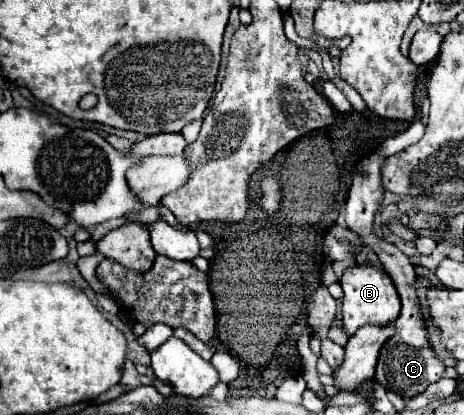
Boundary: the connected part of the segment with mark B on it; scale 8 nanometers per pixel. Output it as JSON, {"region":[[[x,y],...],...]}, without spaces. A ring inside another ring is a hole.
{"region":[[[362,263],[362,265],[352,265],[344,271],[340,277],[340,285],[344,289],[344,299],[342,299],[342,321],[344,321],[344,331],[348,335],[354,335],[358,327],[374,323],[374,325],[386,325],[396,321],[400,313],[400,297],[398,291],[386,275],[384,269],[376,269],[372,263]]]}

